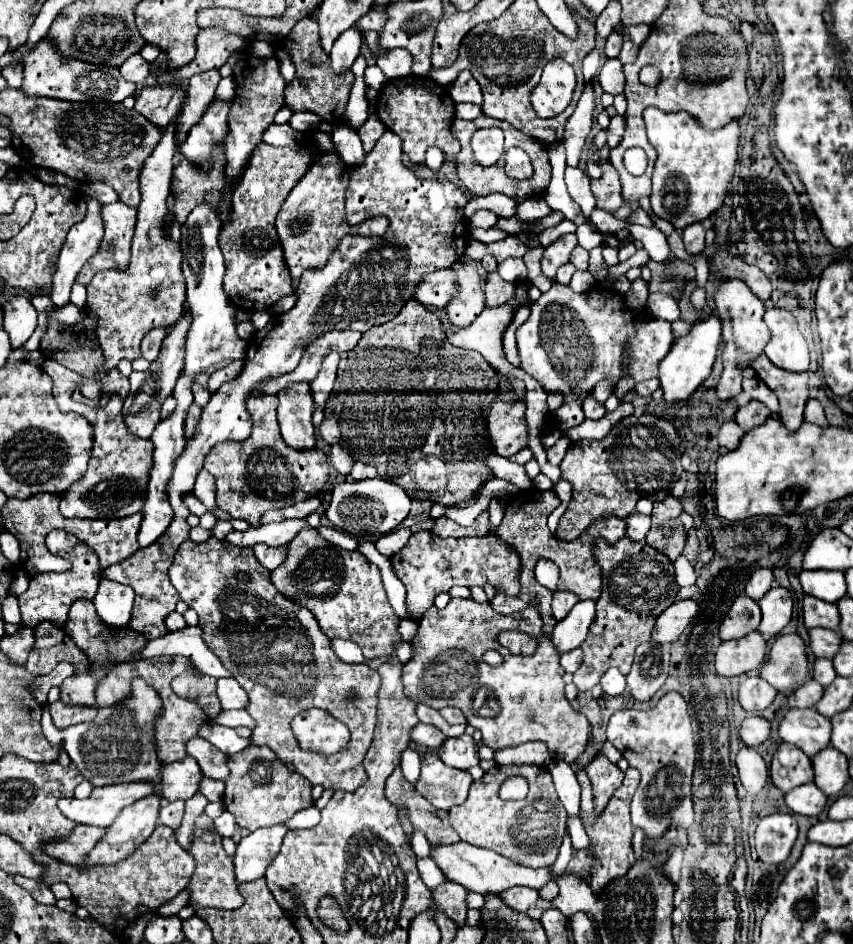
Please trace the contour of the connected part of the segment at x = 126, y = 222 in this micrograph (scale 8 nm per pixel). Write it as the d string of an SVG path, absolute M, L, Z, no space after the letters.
M115 201L101 207L101 219L105 235L91 265L97 261L97 271L103 269L127 269L131 257L131 237L137 221L137 209Z

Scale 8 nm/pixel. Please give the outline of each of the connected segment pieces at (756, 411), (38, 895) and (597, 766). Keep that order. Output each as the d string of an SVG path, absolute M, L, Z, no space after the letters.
M749 401L747 405L739 407L735 413L735 421L743 431L749 431L757 425L761 425L769 417L769 409L761 401Z
M13 877L13 879L15 879L17 885L25 887L25 889L33 895L35 901L39 901L39 903L43 903L43 905L55 905L55 903L57 903L55 895L51 893L51 889L49 889L45 883L31 881L31 879L25 879L25 877Z
M597 753L595 759L585 767L595 795L595 811L601 813L615 789L623 783L623 771L611 763L603 753Z

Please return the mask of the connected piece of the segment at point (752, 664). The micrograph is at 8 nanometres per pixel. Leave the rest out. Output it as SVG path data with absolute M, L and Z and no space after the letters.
M759 631L733 641L723 641L715 651L715 673L723 677L737 677L755 671L765 661L767 645Z

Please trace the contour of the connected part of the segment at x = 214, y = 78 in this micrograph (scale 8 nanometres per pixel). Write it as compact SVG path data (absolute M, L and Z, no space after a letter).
M217 69L193 75L189 79L187 99L185 99L185 105L179 113L177 127L175 127L175 143L177 145L181 145L187 139L191 127L195 127L201 121L201 117L205 115L207 107L211 105L211 101L215 97L215 89L217 89L219 81L221 81L221 75Z

